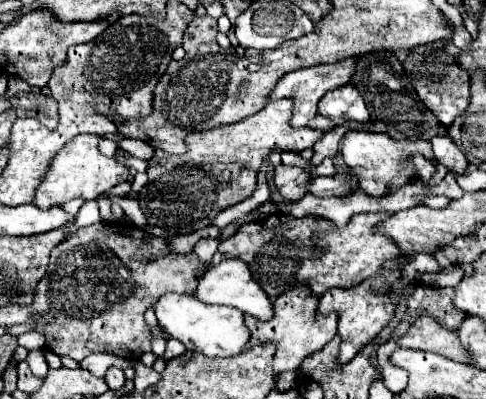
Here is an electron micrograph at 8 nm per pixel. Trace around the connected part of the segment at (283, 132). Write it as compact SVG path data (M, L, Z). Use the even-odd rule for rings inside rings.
M282 98L270 102L264 110L252 114L242 122L216 126L206 132L196 132L194 136L190 134L186 138L190 150L182 156L170 156L162 150L156 150L154 158L148 160L148 182L140 192L140 208L148 224L188 234L202 228L200 224L196 224L196 220L208 216L210 224L220 210L252 196L252 192L256 190L258 168L270 152L302 152L306 148L312 148L324 134L322 130L312 128L294 130L290 118L292 98ZM208 134L212 134L212 140L208 140ZM206 148L222 148L222 160L220 156L216 156L216 150Z

